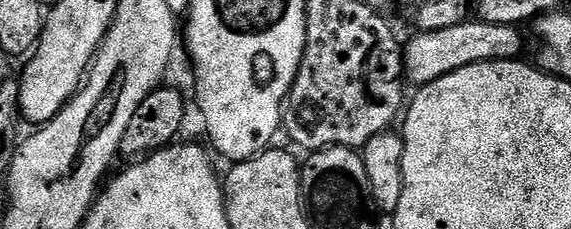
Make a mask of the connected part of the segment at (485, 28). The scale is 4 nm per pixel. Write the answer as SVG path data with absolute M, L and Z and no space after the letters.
M468 19L459 25L445 27L441 31L429 31L428 33L419 31L414 35L411 42L406 42L403 51L403 68L405 77L410 80L415 87L422 87L449 75L453 71L461 71L461 67L469 67L473 63L482 61L518 61L523 54L523 33L524 30L518 25L506 25L505 23L485 23L478 19Z

